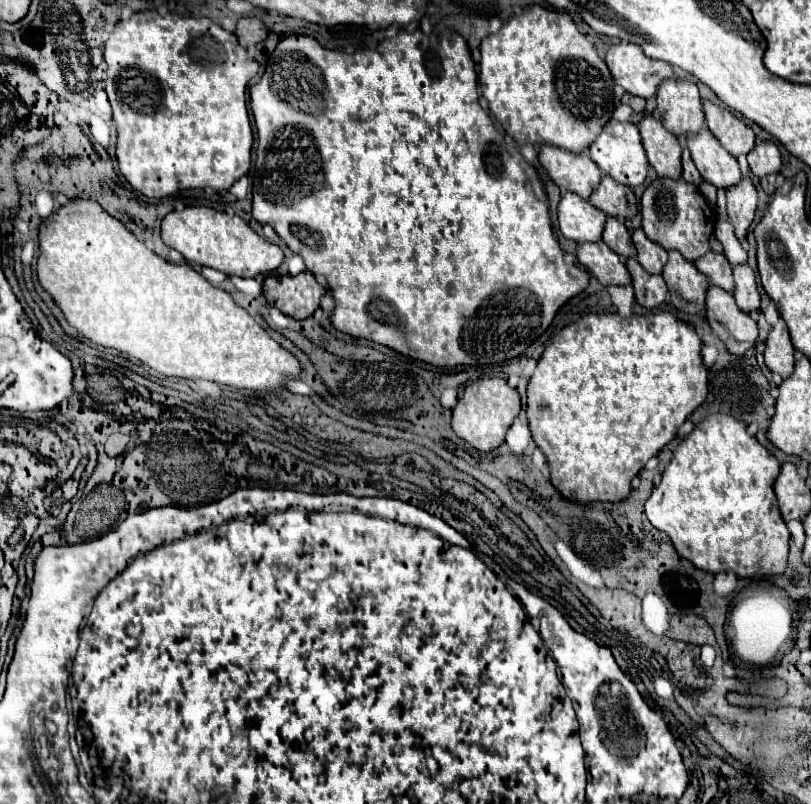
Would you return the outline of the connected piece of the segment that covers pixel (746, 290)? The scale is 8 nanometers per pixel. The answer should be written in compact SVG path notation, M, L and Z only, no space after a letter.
M747 264L733 266L733 278L735 278L735 290L733 296L737 300L737 306L745 312L753 312L759 308L759 290L755 282L755 272Z

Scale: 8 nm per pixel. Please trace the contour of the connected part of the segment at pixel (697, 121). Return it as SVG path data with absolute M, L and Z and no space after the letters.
M685 76L661 82L657 88L657 108L663 126L679 138L685 138L689 132L697 132L705 126L699 90L695 82Z

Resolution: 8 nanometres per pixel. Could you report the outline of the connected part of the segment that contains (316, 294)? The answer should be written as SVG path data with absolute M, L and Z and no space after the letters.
M301 272L297 276L267 276L263 292L271 306L295 320L305 320L319 308L319 302L327 290L311 272Z

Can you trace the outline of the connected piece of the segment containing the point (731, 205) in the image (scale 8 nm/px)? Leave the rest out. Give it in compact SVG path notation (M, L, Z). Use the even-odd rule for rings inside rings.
M741 176L741 180L727 190L727 214L731 224L735 226L735 234L739 240L745 238L747 228L755 218L757 208L757 190L749 176Z

